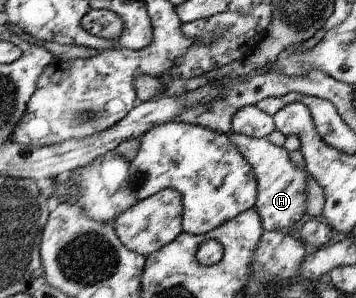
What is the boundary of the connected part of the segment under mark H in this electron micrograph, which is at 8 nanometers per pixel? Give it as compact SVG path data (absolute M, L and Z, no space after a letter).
M229 132L229 144L235 144L235 150L251 168L256 182L254 210L259 216L263 231L279 231L289 228L304 216L305 180L304 168L291 164L288 153L283 147L275 146L267 138L254 138Z

